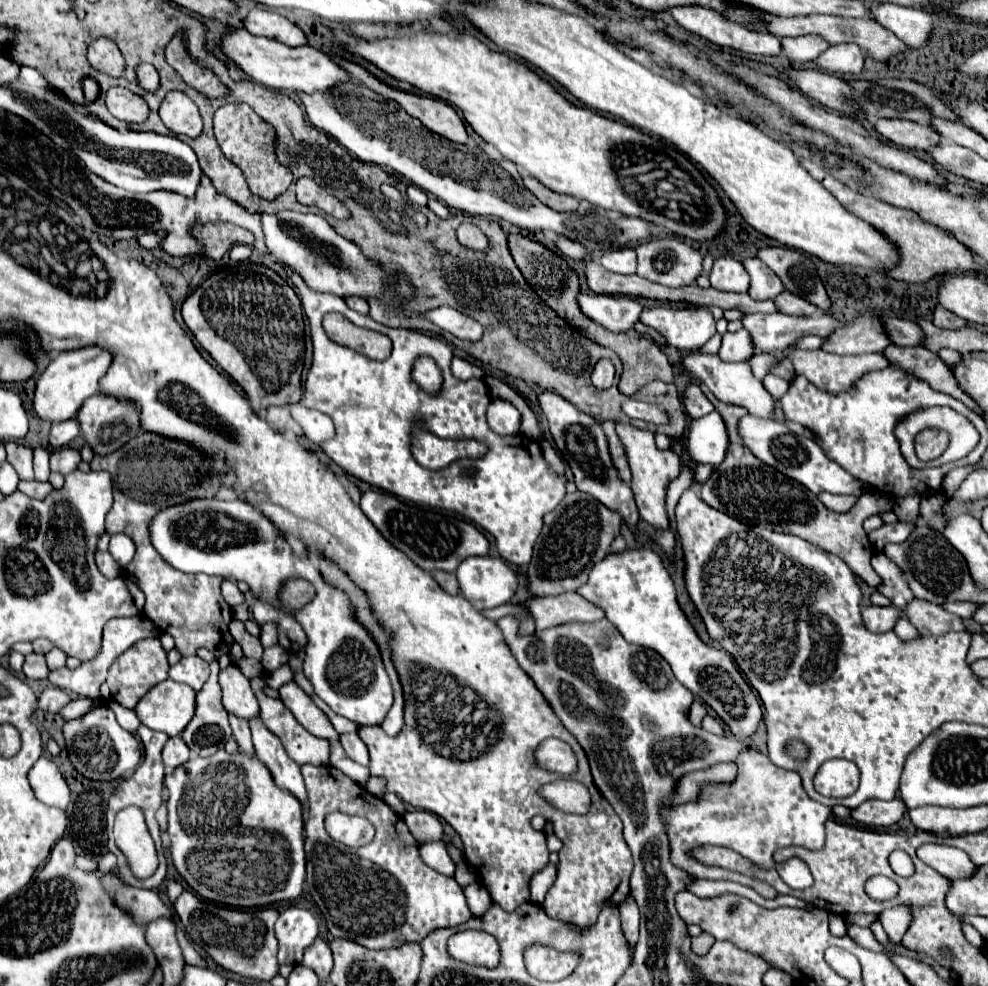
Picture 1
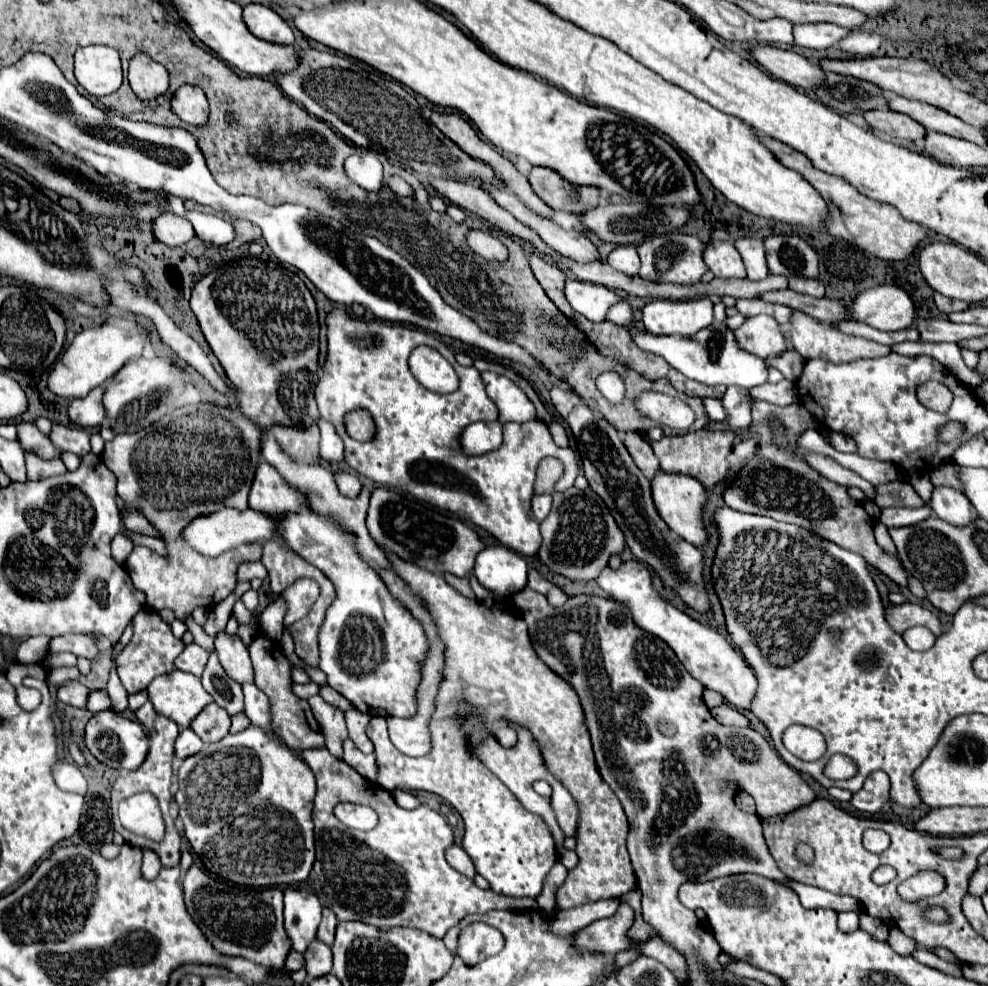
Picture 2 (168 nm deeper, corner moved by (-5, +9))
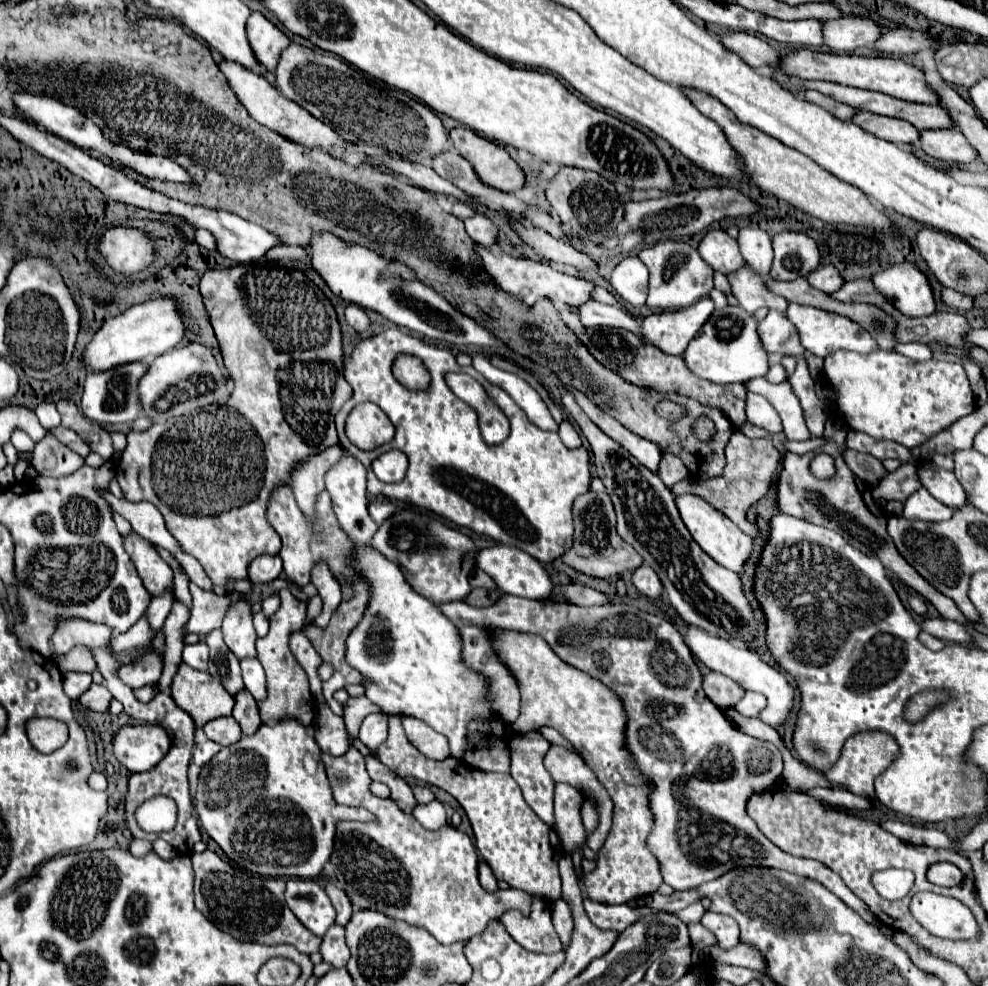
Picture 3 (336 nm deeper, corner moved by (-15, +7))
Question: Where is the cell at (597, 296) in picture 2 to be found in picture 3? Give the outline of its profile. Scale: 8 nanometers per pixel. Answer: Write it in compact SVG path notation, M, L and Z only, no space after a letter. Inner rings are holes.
M477 245L477 253L481 255L483 265L485 265L485 271L495 279L495 283L501 289L517 295L525 305L533 305L537 299L549 297L549 299L559 301L559 303L567 303L567 305L573 305L573 307L581 307L581 305L585 305L585 303L591 301L591 295L595 291L595 283L585 281L581 277L565 275L561 271L555 271L549 263L535 263L531 259L515 259L515 257L505 255L505 253L501 253L497 257L495 253L491 253L491 249L487 249L483 245Z

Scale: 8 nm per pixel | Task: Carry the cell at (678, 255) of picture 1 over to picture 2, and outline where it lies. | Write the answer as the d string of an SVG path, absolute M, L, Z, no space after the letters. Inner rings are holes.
M679 231L651 237L637 247L641 259L639 277L655 283L675 283L675 285L693 285L707 273L707 265L703 263L703 249L705 243L693 235L683 235Z

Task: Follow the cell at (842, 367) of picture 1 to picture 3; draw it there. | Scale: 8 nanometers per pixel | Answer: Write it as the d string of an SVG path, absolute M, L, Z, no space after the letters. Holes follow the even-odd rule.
M789 303L787 319L797 327L799 337L801 337L801 345L817 357L827 357L839 349L857 351L857 353L871 353L879 347L875 343L875 339L855 321L851 321L843 315L837 315L837 313L827 313L825 309L819 309L819 307L805 307L805 305L797 305L797 303Z

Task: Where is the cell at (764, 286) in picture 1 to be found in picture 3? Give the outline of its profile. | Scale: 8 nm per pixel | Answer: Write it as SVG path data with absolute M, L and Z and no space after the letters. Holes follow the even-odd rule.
M743 227L739 229L739 249L747 265L763 275L769 277L771 273L771 263L773 263L773 249L771 249L771 237L761 231L761 229L751 229Z

